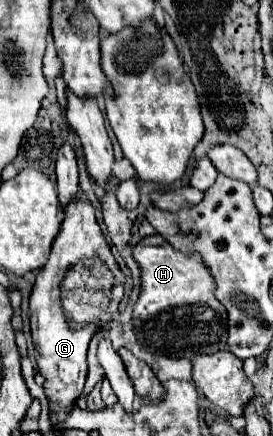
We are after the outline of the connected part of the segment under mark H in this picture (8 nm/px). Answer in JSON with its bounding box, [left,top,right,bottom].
[133,234,229,360]

